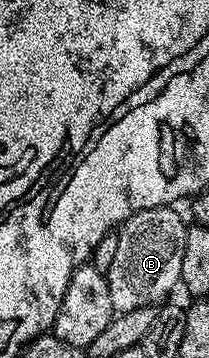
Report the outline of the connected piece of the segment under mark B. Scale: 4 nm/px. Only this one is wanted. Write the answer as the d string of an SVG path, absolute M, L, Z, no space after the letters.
M174 206L148 208L136 212L117 227L116 256L104 271L108 296L112 296L112 308L117 313L132 312L132 308L158 306L169 299L166 297L174 289L179 289L188 222L176 211Z

